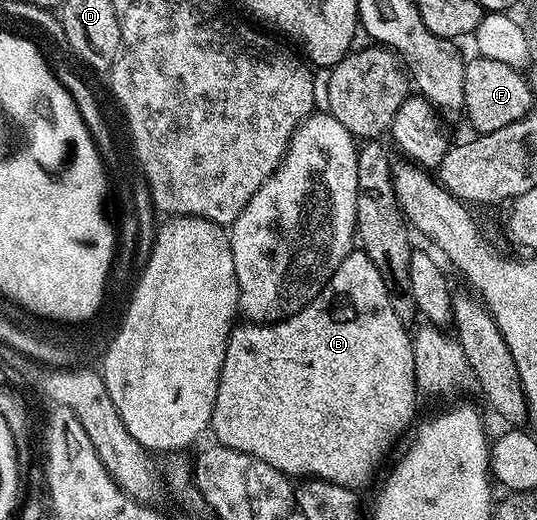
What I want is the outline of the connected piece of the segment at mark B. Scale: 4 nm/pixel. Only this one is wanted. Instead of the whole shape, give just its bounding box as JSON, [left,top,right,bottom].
[209,249,416,488]

